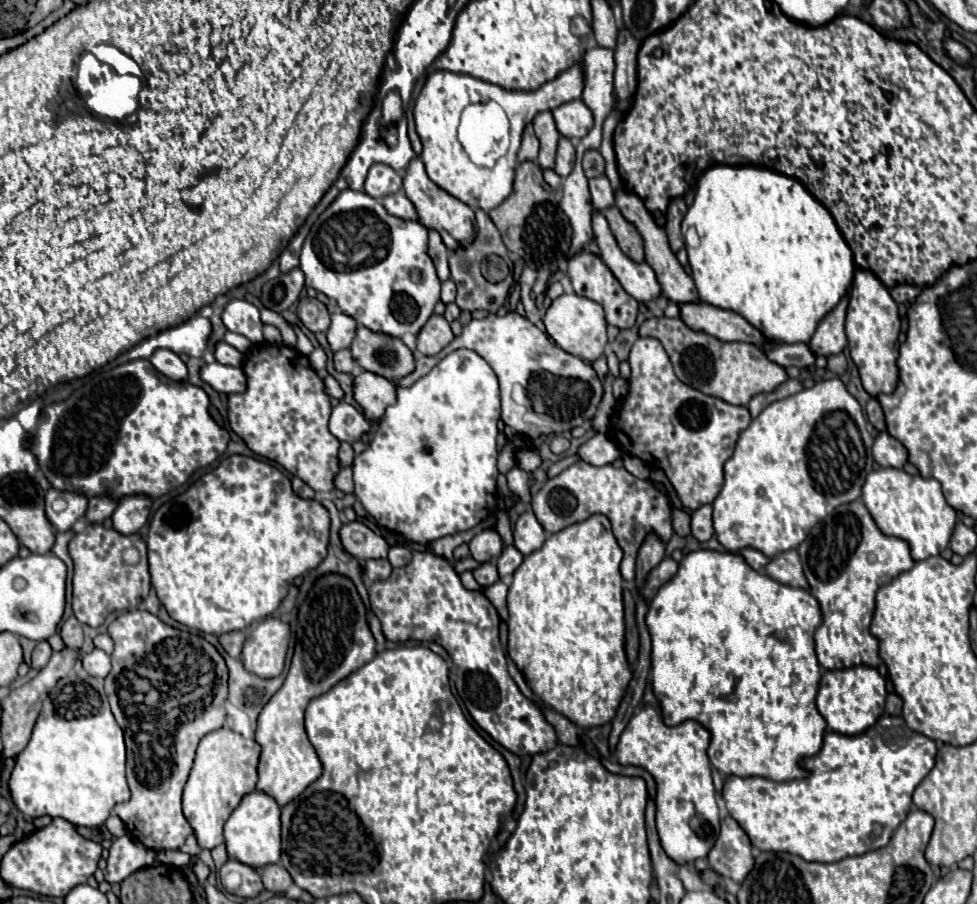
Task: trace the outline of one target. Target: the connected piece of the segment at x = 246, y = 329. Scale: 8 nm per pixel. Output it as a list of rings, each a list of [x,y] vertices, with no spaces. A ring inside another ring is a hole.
[[[230,300],[228,306],[224,308],[222,320],[230,332],[246,336],[252,344],[258,344],[264,340],[260,310],[246,300]]]

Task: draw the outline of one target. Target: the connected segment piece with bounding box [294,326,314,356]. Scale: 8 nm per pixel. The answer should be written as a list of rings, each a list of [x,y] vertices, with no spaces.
[[[294,326],[294,331],[297,335],[296,349],[305,356],[309,356],[314,347],[308,337],[302,332],[299,326]]]

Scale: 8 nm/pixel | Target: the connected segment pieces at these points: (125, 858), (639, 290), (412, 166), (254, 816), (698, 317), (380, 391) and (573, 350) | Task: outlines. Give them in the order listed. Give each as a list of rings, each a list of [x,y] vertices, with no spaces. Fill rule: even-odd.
[[[120,836],[114,840],[114,844],[110,848],[104,878],[110,884],[122,882],[132,872],[136,872],[144,866],[150,866],[154,860],[156,860],[154,850],[146,848],[142,842],[136,842],[136,838],[132,838],[132,836]]]
[[[596,210],[592,214],[592,228],[596,234],[596,242],[600,246],[600,252],[602,252],[602,260],[612,270],[612,274],[620,280],[622,288],[638,302],[654,300],[660,294],[660,284],[656,280],[654,270],[646,262],[640,262],[640,264],[632,262],[630,258],[622,254],[616,242],[610,242],[614,240],[614,236],[608,228],[608,222],[604,214]]]
[[[420,156],[412,158],[412,162],[406,168],[404,174],[404,190],[406,196],[412,200],[412,204],[416,206],[416,212],[420,216],[420,222],[426,228],[432,228],[436,232],[440,232],[444,244],[448,248],[460,248],[460,246],[468,246],[474,240],[474,212],[470,210],[470,206],[466,206],[464,202],[456,200],[454,196],[446,194],[442,188],[438,188],[426,174],[424,170],[424,162]]]
[[[252,792],[242,798],[240,806],[232,812],[232,816],[224,824],[224,838],[228,856],[236,862],[252,866],[256,870],[278,864],[281,857],[281,809],[276,800],[262,792]]]
[[[704,300],[682,302],[678,306],[680,306],[680,320],[690,330],[706,332],[722,342],[762,344],[766,340],[754,326],[750,326],[740,314],[732,310],[716,308]]]
[[[364,370],[354,378],[352,392],[364,418],[376,426],[376,422],[380,422],[380,414],[384,414],[384,406],[396,400],[396,382],[388,382],[388,378],[380,378],[378,374]]]
[[[562,294],[556,300],[552,300],[550,308],[544,316],[546,332],[548,336],[568,354],[582,358],[584,362],[594,362],[604,354],[604,348],[608,344],[606,340],[606,320],[604,310],[594,300],[588,300],[578,294]]]

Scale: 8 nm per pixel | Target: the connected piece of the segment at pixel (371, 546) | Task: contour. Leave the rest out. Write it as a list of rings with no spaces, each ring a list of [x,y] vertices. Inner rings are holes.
[[[348,522],[340,530],[340,540],[344,548],[360,562],[370,558],[386,558],[388,556],[388,542],[372,532],[362,522]]]

